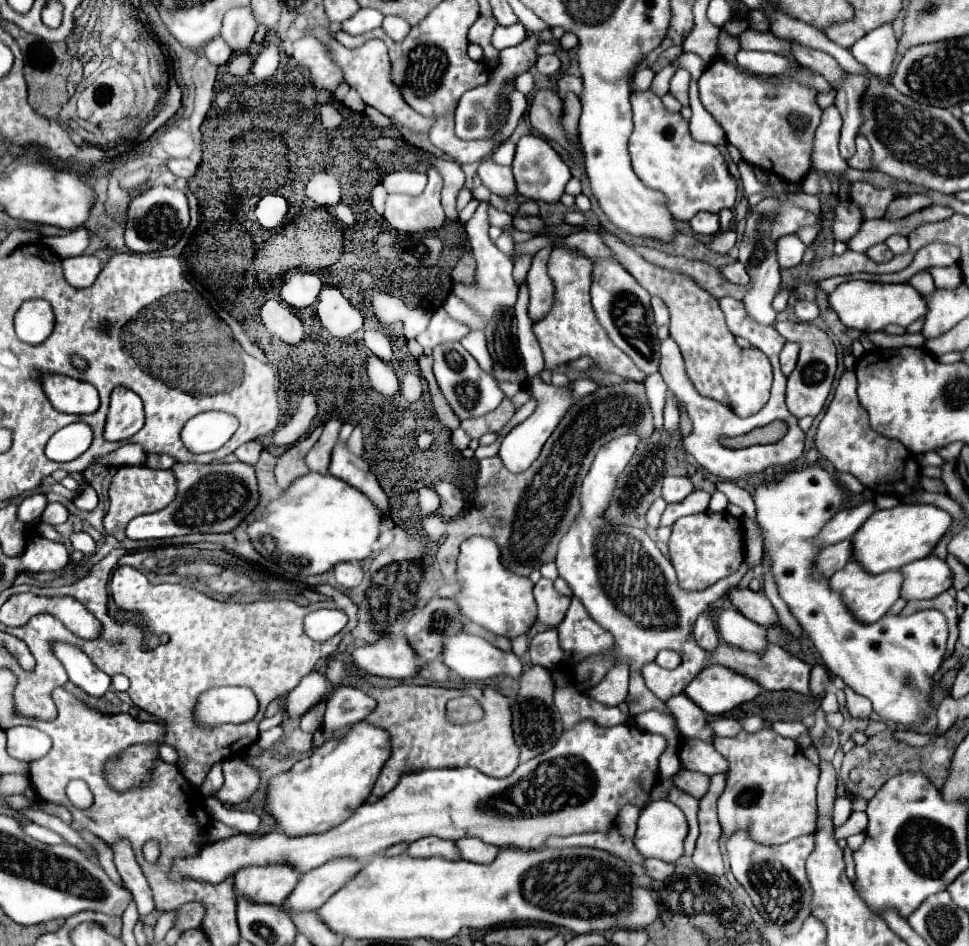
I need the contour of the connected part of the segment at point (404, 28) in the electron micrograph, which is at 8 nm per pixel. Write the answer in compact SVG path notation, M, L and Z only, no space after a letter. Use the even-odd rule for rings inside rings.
M386 16L386 18L384 18L382 28L388 32L388 36L390 36L390 38L394 38L394 40L402 40L402 38L406 38L406 36L408 36L408 32L410 32L410 28L412 28L412 26L410 26L406 20L402 20L402 18Z

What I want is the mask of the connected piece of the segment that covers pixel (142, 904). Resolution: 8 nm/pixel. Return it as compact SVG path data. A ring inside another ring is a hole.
M118 842L112 846L114 848L114 862L118 868L118 874L122 876L124 884L128 890L134 894L134 900L138 904L140 916L146 916L154 912L154 900L152 900L152 890L134 858L134 852L128 842Z

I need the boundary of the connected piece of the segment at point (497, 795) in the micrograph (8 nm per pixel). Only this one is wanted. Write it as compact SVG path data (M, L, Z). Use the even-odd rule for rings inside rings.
M582 722L582 726L574 726L574 730L566 730L558 742L544 754L520 764L510 776L506 778L492 778L476 768L452 768L452 770L424 770L402 776L398 786L390 790L378 802L364 802L346 822L340 826L322 832L322 834L308 834L308 836L288 836L282 830L266 836L244 836L238 834L230 840L220 840L210 846L204 846L198 856L174 862L170 872L172 880L194 878L204 880L210 884L222 882L226 876L238 872L242 866L252 864L266 864L266 862L288 862L294 864L300 872L318 868L326 864L330 858L338 856L352 856L368 860L386 848L400 844L400 842L414 842L426 836L438 836L442 840L456 842L464 836L480 838L482 842L494 846L516 846L522 850L536 850L544 846L544 840L550 834L556 836L570 836L570 834L584 834L584 832L602 832L614 826L614 820L622 806L636 804L644 806L652 786L658 780L659 756L667 746L663 736L642 732L638 726L620 724L612 728L594 726L594 722Z

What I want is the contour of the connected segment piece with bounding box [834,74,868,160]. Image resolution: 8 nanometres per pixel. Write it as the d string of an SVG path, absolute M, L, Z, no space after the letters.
M846 74L846 78L836 88L834 106L838 108L842 116L842 136L840 136L840 154L842 158L850 158L854 148L854 138L858 132L858 126L862 124L862 114L858 112L862 90L866 90L866 74Z

